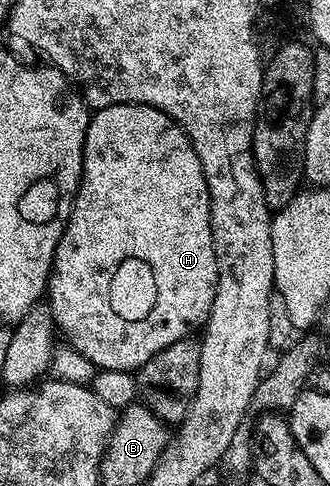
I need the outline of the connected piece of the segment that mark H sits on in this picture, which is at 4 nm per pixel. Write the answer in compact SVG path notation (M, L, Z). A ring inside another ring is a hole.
M124 103L110 107L96 108L90 114L85 144L83 145L83 165L81 166L81 185L77 188L77 196L73 202L73 212L63 229L63 237L59 237L59 245L53 258L53 272L49 275L47 288L47 310L53 316L56 330L68 346L73 347L83 357L91 361L100 370L123 370L136 372L159 349L167 349L167 345L175 345L175 341L192 336L193 331L202 326L209 318L209 310L215 301L217 288L217 258L211 237L211 221L209 220L209 190L203 177L203 169L195 149L185 131L177 126L167 113L142 103Z

